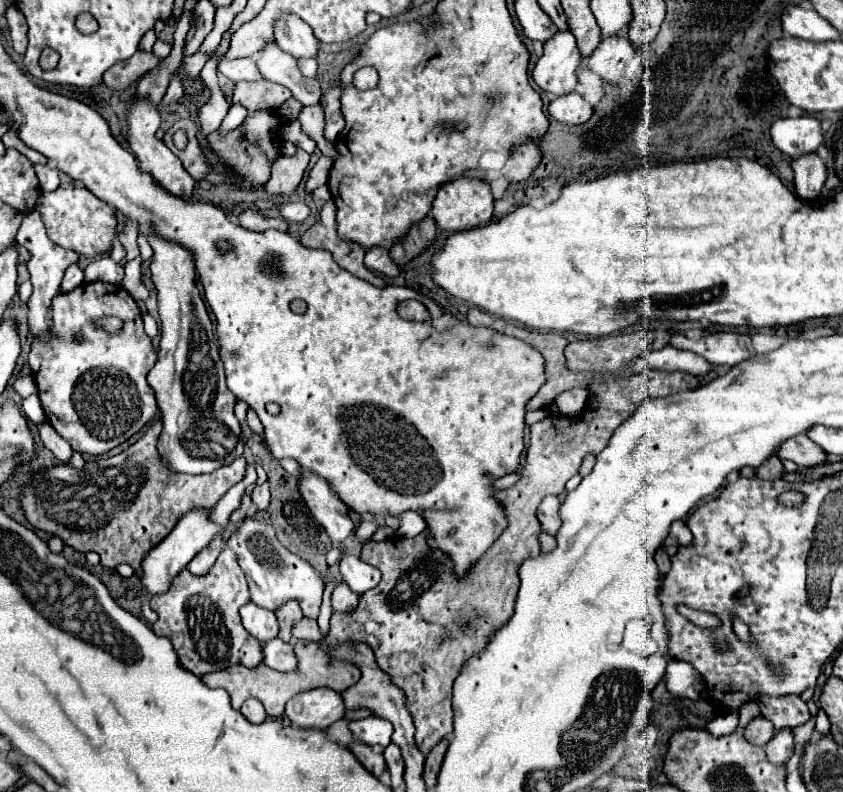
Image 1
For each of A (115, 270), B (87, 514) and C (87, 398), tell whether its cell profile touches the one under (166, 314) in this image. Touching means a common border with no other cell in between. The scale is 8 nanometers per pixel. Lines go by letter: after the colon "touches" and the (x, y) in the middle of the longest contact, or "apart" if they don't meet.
A: apart
B: touches (183, 472)
C: touches (149, 384)

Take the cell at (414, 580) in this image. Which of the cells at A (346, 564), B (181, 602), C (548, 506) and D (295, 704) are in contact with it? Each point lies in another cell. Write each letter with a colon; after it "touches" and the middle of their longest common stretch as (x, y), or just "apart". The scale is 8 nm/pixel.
A: touches (376, 568)
B: touches (231, 666)
C: touches (538, 507)
D: touches (308, 690)

